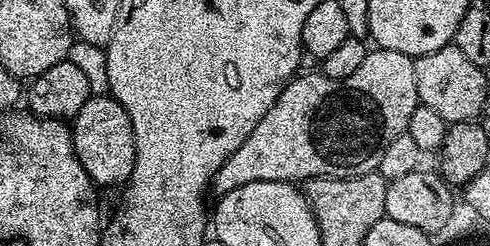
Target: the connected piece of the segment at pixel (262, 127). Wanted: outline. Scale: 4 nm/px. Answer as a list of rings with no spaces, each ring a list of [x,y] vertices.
[[[375,47],[367,51],[364,62],[353,72],[352,78],[333,80],[318,70],[295,75],[284,86],[280,98],[276,98],[272,110],[256,122],[256,130],[244,138],[240,150],[236,150],[236,154],[228,157],[224,166],[216,170],[212,181],[213,195],[223,196],[228,194],[228,190],[248,186],[248,182],[253,180],[305,182],[314,176],[363,176],[378,169],[384,150],[388,150],[388,145],[397,136],[405,133],[412,114],[419,106],[414,61],[413,56]]]

